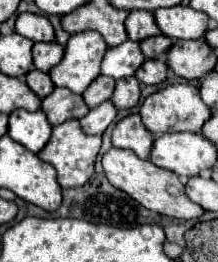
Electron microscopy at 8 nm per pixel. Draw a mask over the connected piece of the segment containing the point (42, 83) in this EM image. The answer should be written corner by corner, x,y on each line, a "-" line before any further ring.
33,68
33,70
29,70
29,74
25,76
25,82
27,82
27,86
39,96
39,98
45,98
49,92
53,92
53,82
51,82
51,78
49,78
49,74
45,74
45,72
41,72
41,70
37,70
37,68

